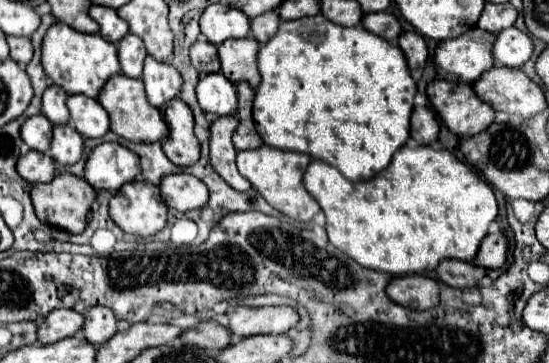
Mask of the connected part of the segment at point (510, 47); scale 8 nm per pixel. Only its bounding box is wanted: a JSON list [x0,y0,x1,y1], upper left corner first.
[492,27,532,67]

